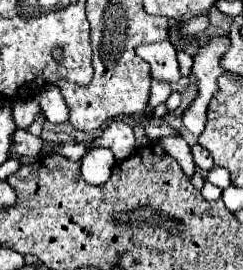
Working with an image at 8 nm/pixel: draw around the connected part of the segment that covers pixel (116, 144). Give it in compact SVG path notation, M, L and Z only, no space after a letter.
M115 119L105 127L101 137L97 137L89 143L89 147L107 147L113 151L117 161L123 161L123 159L131 157L131 153L135 153L137 143L133 137L133 129L125 121Z

